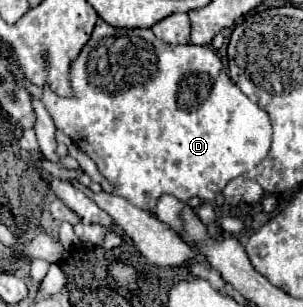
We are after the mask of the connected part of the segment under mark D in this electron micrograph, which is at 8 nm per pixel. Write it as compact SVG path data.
M98 19L90 41L84 45L70 71L74 97L64 99L44 87L42 103L62 129L114 185L114 195L152 209L160 195L170 193L180 201L200 197L212 201L228 181L250 171L268 157L272 145L272 123L236 83L226 75L220 57L206 45L168 45L150 29L118 29Z

